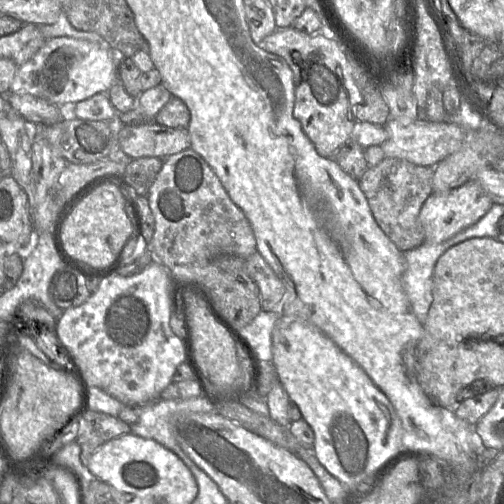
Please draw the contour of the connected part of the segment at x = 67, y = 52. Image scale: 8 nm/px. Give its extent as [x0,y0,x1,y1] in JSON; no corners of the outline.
[10,37,120,106]

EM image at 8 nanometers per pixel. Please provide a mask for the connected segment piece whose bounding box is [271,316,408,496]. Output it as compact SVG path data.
M280 316L272 331L272 364L278 380L314 432L313 449L323 467L353 496L368 491L383 470L405 449L403 427L387 396L328 336L315 326Z

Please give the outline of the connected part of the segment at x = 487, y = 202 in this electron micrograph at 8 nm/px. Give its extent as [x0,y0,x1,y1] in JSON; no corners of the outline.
[419,179,493,244]

